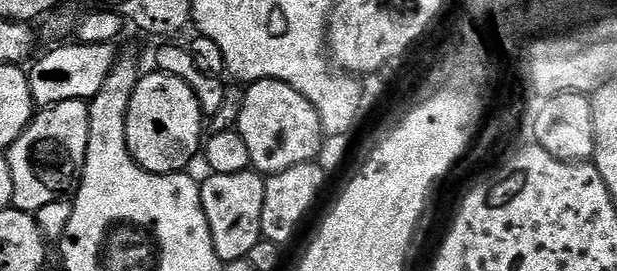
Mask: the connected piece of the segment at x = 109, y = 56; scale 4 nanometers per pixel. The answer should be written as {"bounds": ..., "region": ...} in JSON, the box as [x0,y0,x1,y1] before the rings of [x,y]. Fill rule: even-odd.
{"bounds":[29,43,117,109],"region":[[[72,43],[72,45],[63,45],[60,49],[51,49],[32,69],[29,69],[29,91],[32,99],[35,100],[39,109],[47,109],[51,105],[56,105],[62,101],[86,101],[90,102],[92,97],[97,95],[97,91],[101,91],[101,86],[105,84],[105,79],[109,75],[109,71],[117,60],[116,46],[110,45],[80,45]]]}

